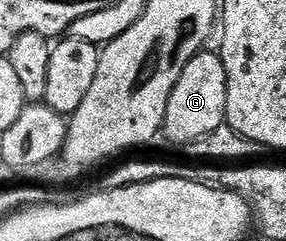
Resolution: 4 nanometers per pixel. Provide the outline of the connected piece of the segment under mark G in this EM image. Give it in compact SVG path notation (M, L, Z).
M214 50L198 51L185 65L173 93L169 93L169 105L165 109L162 134L171 143L186 145L213 133L224 126L227 117L227 74L223 59Z

